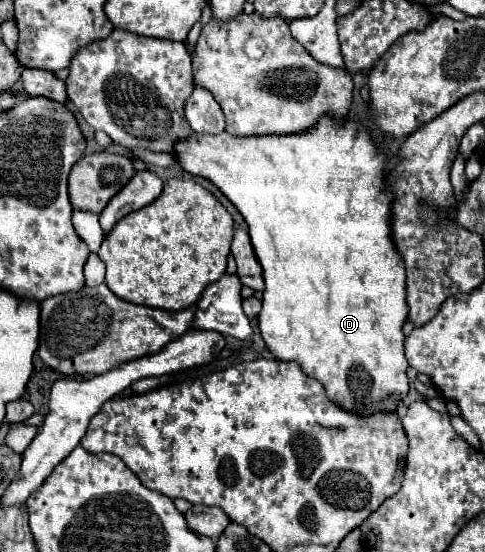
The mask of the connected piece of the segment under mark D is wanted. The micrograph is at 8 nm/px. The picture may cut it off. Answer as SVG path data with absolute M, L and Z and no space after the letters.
M322 117L310 133L300 133L298 137L234 137L226 131L220 135L200 135L192 133L192 137L186 137L182 145L174 145L172 149L176 161L184 171L190 175L204 177L212 181L226 197L228 201L242 213L244 221L248 223L248 233L256 251L256 257L262 265L264 275L264 299L262 299L262 311L258 315L258 327L266 341L268 351L280 359L280 361L296 361L302 371L314 379L318 379L328 397L344 407L346 411L352 411L362 417L370 417L378 411L394 411L404 395L408 393L408 361L404 357L404 333L402 325L406 323L406 269L402 265L402 255L398 249L394 249L394 241L390 241L390 189L386 181L386 153L380 151L372 137L370 129L348 119L346 121L334 121L334 117Z

